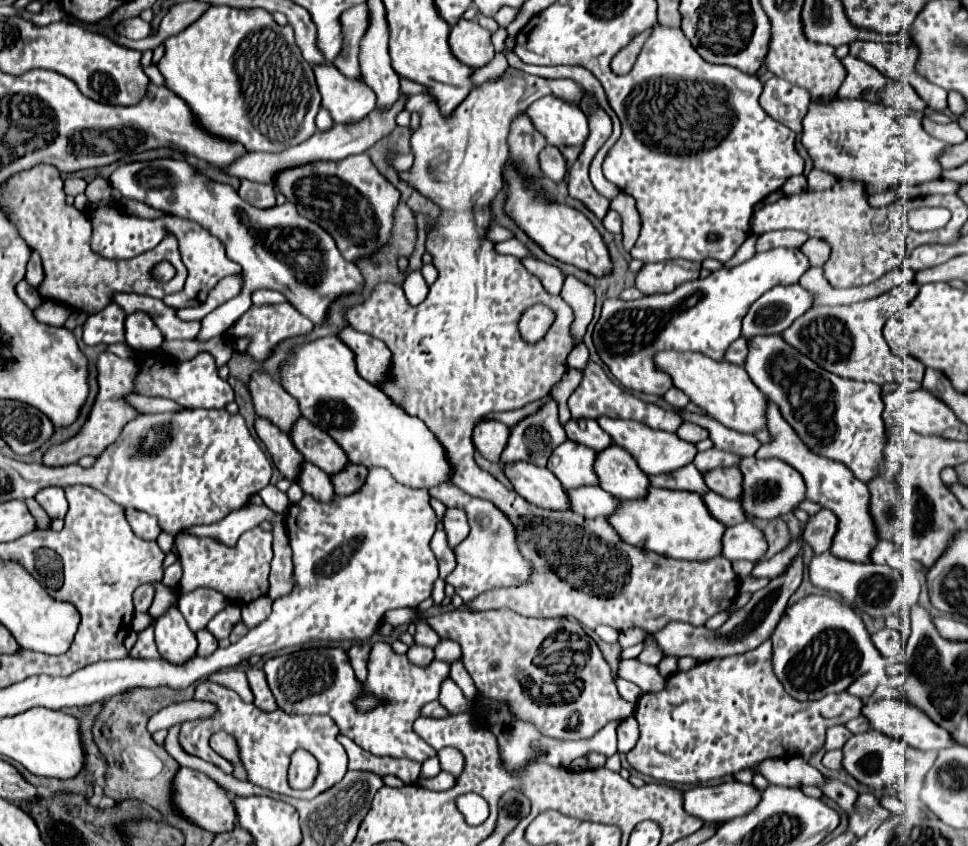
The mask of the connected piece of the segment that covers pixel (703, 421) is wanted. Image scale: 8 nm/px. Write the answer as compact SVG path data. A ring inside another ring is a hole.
M679 410L679 412L685 420L691 420L695 424L703 426L705 430L709 430L709 438L711 438L713 446L719 448L719 450L733 452L733 454L739 454L739 456L755 456L755 452L761 446L761 442L753 434L741 434L741 432L735 432L735 430L729 430L723 424L719 424L717 420L711 420L709 416L689 414L685 410Z

